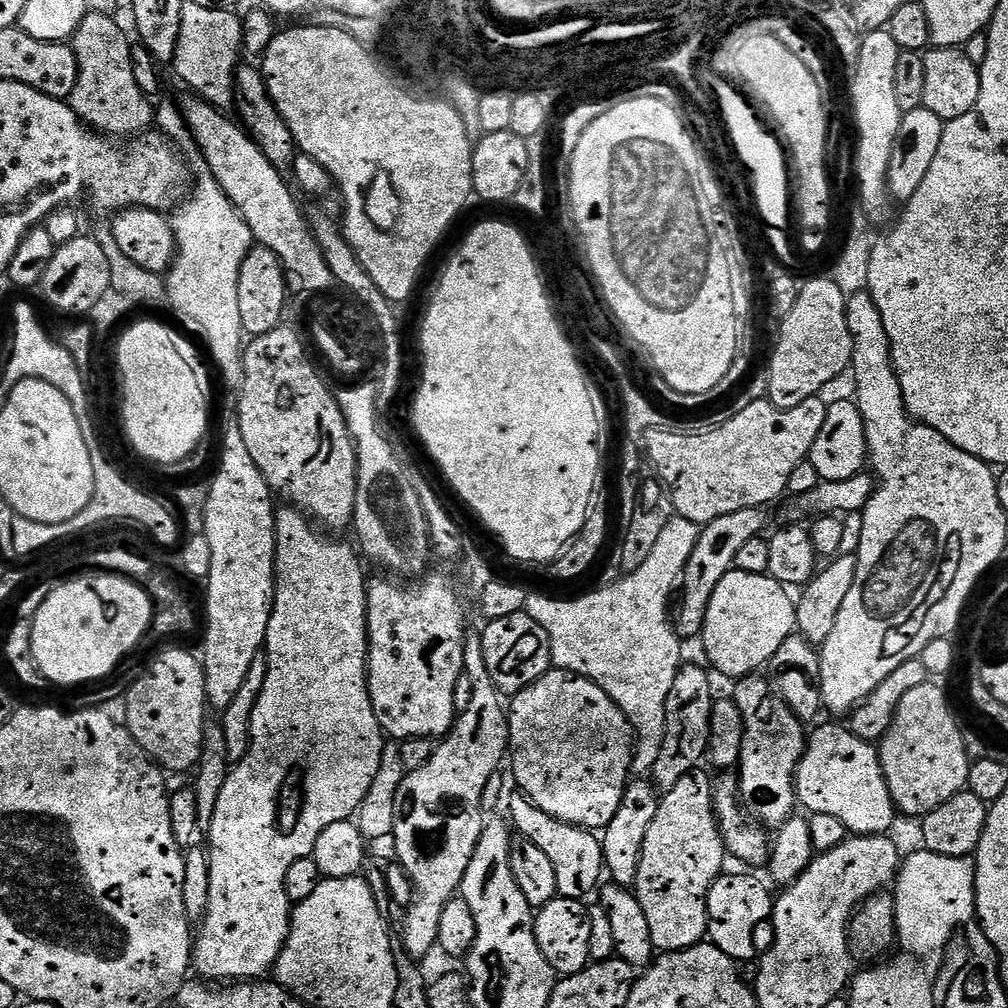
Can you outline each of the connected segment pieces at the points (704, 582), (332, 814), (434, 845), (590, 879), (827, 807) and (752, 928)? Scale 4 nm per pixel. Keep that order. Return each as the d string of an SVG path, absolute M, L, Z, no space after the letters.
M747 508L746 510L734 510L734 514L722 514L722 518L714 518L714 522L703 525L700 537L690 554L690 558L684 567L682 588L684 593L680 596L680 605L674 608L674 627L677 636L694 638L701 635L703 620L706 618L707 606L714 593L714 588L721 582L723 576L734 568L738 558L738 550L750 538L761 535L768 524L767 511L764 508Z
M292 506L284 507L288 508L281 507L276 513L276 601L272 603L272 617L266 641L266 686L262 686L262 694L258 694L258 702L250 718L248 752L241 760L235 761L234 767L229 771L226 786L222 786L222 794L218 794L218 806L214 806L214 818L206 826L206 851L210 862L210 906L194 940L194 968L195 971L197 968L200 971L197 973L209 982L254 980L267 977L275 969L276 960L288 940L288 928L292 924L290 901L284 885L286 870L290 870L294 862L311 856L318 842L318 834L322 834L326 826L334 822L352 820L357 815L360 804L366 798L371 783L379 772L379 763L382 762L386 743L384 731L380 729L368 693L368 586L364 568L360 565L361 557L353 545L352 549L348 544L339 544L338 541L323 536L328 534L319 527L312 528L313 521L303 511Z
M474 634L474 636L468 636L464 642L464 672L470 678L472 683L472 701L470 706L466 706L466 710L459 713L456 717L456 723L453 724L452 729L443 737L444 740L441 744L437 743L432 749L432 756L425 762L421 768L411 769L405 775L403 782L401 783L400 789L397 792L396 805L394 806L394 826L393 832L391 834L391 839L396 840L396 856L395 859L403 866L404 873L409 876L412 880L412 887L414 889L414 896L412 903L408 905L406 911L403 913L404 916L404 937L402 937L402 943L405 950L409 955L415 958L421 958L427 954L431 948L435 949L437 947L436 939L438 938L438 921L442 919L442 910L444 909L444 904L447 900L451 900L453 896L457 895L460 891L460 884L464 880L464 875L466 874L466 866L470 866L470 858L474 858L474 850L478 846L481 834L484 833L486 827L486 813L482 806L482 796L483 791L486 789L486 784L490 782L491 776L501 771L502 765L500 763L505 763L506 753L509 751L510 745L508 743L508 717L506 715L505 705L502 703L500 705L500 699L502 699L501 693L496 687L496 683L490 678L490 674L486 670L486 658L482 654L482 642L480 641L480 636Z
M523 794L509 797L506 800L506 808L507 806L515 835L525 836L530 842L534 842L534 846L538 846L538 850L542 850L542 854L546 854L546 858L550 858L550 866L554 866L557 893L571 900L587 901L588 895L597 891L601 883L600 875L603 877L606 872L601 837L595 831L567 824L558 818L550 818L550 814L538 810L538 806L534 806L534 802L530 802Z
M824 724L806 736L804 757L796 767L796 799L808 807L809 813L830 814L838 818L844 828L853 835L877 836L890 832L896 815L896 807L881 768L879 749L871 742L858 738L849 727Z
M721 874L708 891L707 937L734 962L753 960L757 957L754 934L758 926L771 917L773 893L768 893L752 876Z

